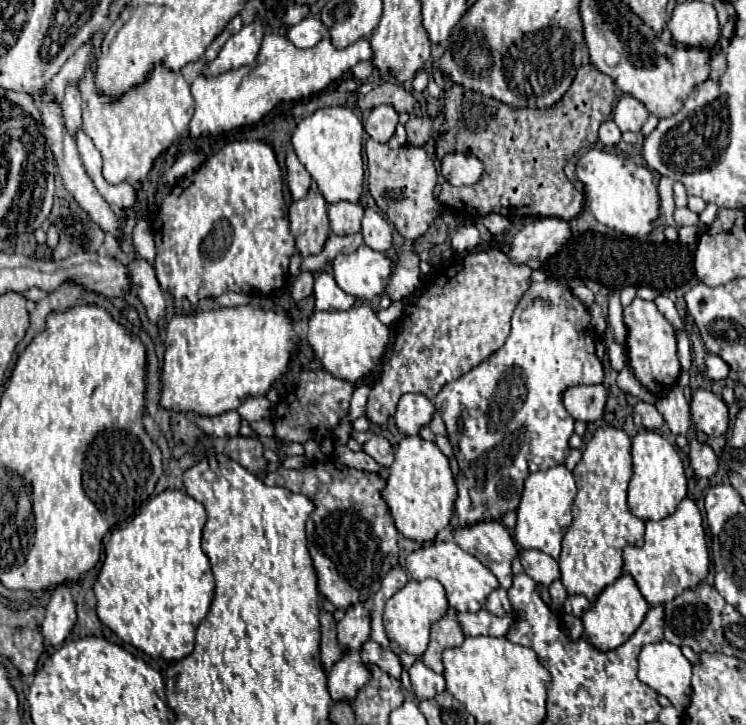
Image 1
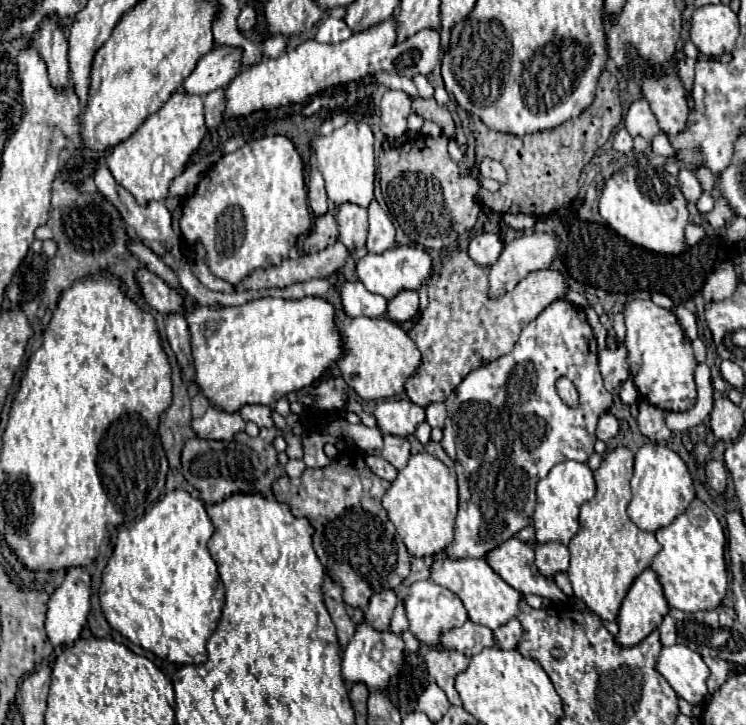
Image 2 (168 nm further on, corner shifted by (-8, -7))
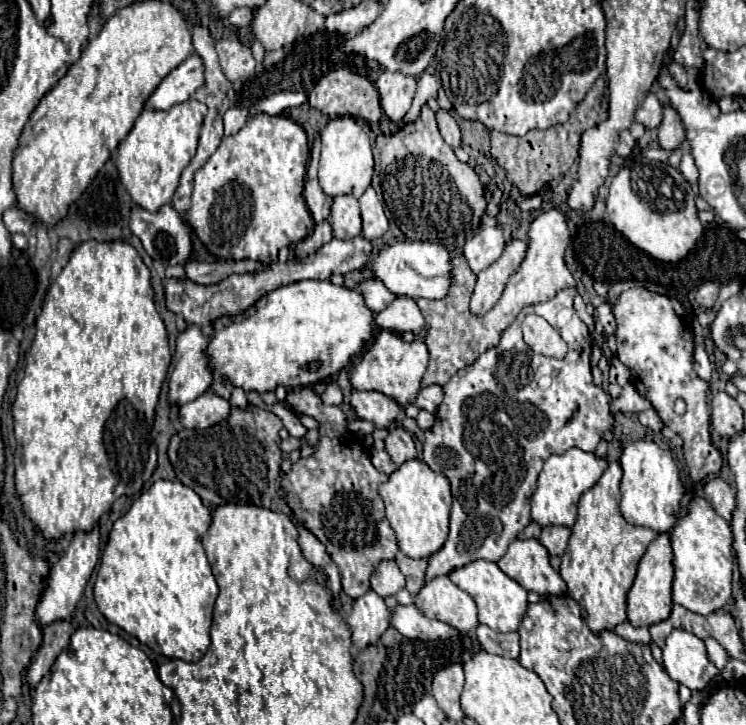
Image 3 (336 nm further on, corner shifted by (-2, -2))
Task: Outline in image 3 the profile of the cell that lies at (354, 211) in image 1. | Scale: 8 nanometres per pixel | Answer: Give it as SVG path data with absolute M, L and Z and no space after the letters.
M352 195L334 197L332 203L332 233L336 239L352 239L362 233L358 199Z

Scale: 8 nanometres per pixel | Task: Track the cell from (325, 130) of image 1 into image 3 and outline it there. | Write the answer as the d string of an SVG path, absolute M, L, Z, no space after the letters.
M336 117L332 119L322 135L322 155L318 167L318 181L326 195L354 195L362 197L362 193L370 187L374 177L374 157L370 149L368 135L364 129L354 121L354 117Z

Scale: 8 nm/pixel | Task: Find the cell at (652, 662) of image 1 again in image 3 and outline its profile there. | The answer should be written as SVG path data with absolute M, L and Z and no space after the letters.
M674 629L666 637L662 665L672 681L686 685L690 691L704 689L720 673L708 659L704 641L684 629Z

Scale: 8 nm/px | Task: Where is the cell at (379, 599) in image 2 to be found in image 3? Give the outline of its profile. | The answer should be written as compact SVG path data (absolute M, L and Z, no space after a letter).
M384 561L378 565L372 573L372 591L376 591L380 597L396 595L400 589L404 589L404 575L400 573L398 565L394 561Z

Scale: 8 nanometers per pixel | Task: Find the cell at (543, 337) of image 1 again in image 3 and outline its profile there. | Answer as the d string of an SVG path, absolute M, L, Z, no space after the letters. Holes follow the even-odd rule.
M564 289L562 293L558 293L558 297L546 303L522 309L516 321L502 333L500 345L482 353L472 365L460 369L444 385L444 401L436 411L436 421L424 433L424 461L432 471L448 477L452 485L454 503L450 513L450 535L442 549L430 557L426 573L428 579L436 575L448 575L452 569L476 559L498 561L506 553L508 543L516 539L516 535L530 523L530 497L536 489L536 479L544 461L550 455L564 453L572 447L594 453L602 433L612 429L612 397L592 381L592 337L572 305L574 293L576 289ZM530 313L544 317L566 341L568 353L562 361L538 355L524 343L522 321Z

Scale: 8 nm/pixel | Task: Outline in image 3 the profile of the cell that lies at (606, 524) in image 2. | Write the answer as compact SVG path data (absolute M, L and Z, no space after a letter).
M608 461L598 483L580 497L578 519L560 565L560 577L566 581L568 593L586 611L586 623L594 633L614 629L626 621L626 593L634 581L638 561L658 537L658 533L648 527L636 527L624 521L620 513L620 479L620 463Z

